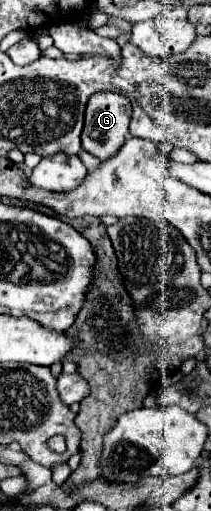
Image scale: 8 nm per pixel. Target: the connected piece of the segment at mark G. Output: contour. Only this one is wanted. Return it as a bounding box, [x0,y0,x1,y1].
[82,92,130,160]

